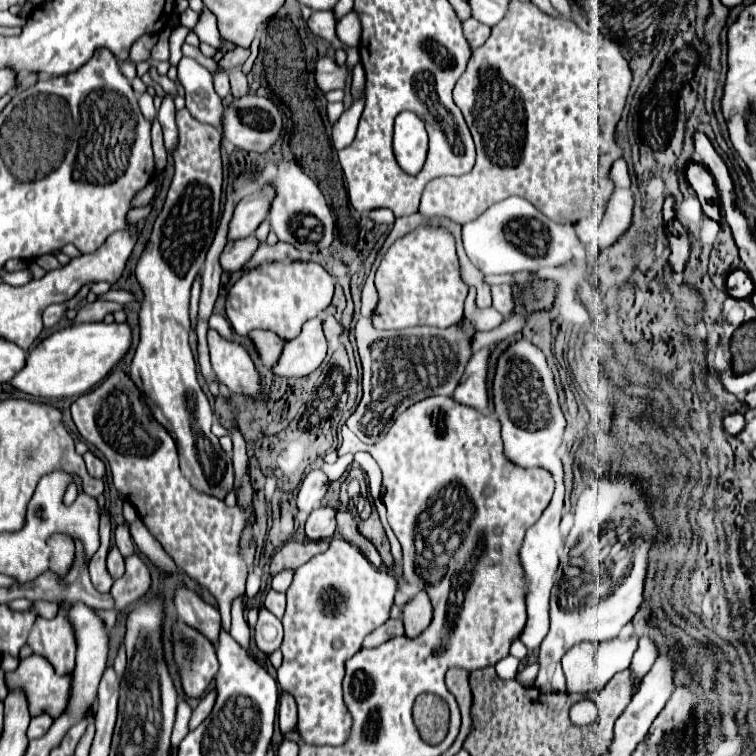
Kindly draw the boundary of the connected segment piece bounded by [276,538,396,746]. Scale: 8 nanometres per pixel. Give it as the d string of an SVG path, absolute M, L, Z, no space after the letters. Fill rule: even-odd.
M334 538L326 552L310 558L310 562L294 572L294 580L286 590L286 609L282 616L284 660L282 666L276 670L276 680L284 692L290 692L296 698L298 730L304 742L314 746L340 746L346 742L352 726L352 716L342 700L344 664L360 650L364 636L388 620L388 610L394 604L394 594L396 580L390 574L374 568L354 544L342 538Z

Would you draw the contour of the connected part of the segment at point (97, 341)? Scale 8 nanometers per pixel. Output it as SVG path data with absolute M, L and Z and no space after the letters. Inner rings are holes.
M92 322L60 328L28 352L26 366L8 384L18 392L38 398L80 396L104 380L104 376L126 356L130 342L132 332L128 324Z

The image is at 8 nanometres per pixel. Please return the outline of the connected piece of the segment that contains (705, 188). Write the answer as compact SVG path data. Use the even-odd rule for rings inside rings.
M688 162L688 166L686 166L686 180L692 186L692 190L696 192L698 200L702 204L704 216L708 216L712 220L720 218L720 212L710 210L710 206L718 202L718 190L716 190L714 178L710 176L710 172L702 164L698 164L698 162Z

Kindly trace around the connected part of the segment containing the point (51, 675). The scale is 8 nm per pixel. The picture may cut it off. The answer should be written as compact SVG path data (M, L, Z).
M32 654L20 660L18 670L6 674L6 682L8 688L24 688L32 716L48 712L52 718L58 718L68 706L72 674L56 674L44 656Z

